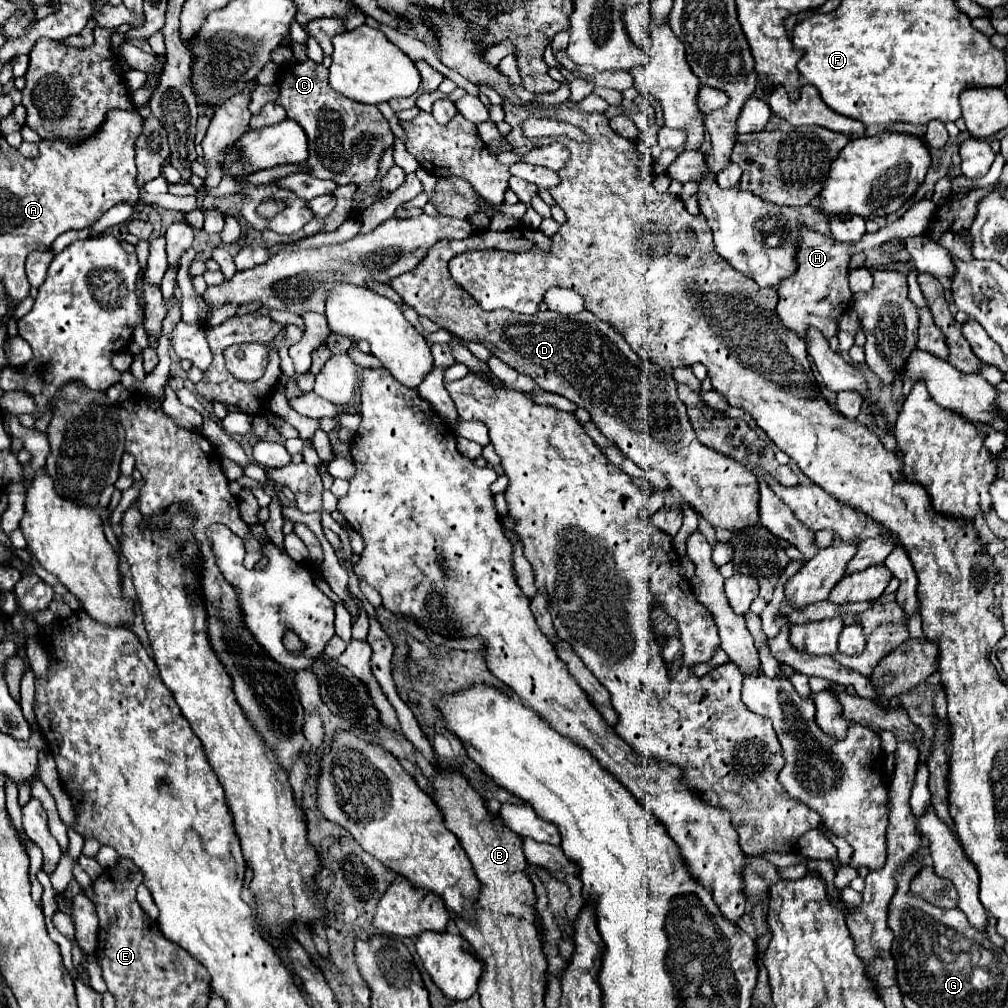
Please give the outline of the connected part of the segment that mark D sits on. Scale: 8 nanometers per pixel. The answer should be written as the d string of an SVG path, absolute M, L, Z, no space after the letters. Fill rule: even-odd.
M515 227L513 231L503 231L503 233L479 231L479 233L473 233L473 237L467 237L467 239L463 239L463 241L455 241L455 239L443 241L443 243L437 243L437 245L433 245L433 247L429 249L427 257L423 259L417 268L412 272L404 273L397 278L391 279L389 285L391 285L391 289L393 289L395 293L399 293L399 297L403 299L403 305L413 307L419 315L429 317L431 321L439 323L439 327L443 327L443 329L455 333L455 335L461 337L461 339L475 341L475 343L483 343L489 351L493 351L495 357L499 357L501 361L505 361L505 363L511 365L513 369L517 369L519 373L529 375L541 389L545 389L545 391L549 391L549 393L563 395L563 397L567 397L569 401L573 401L577 407L583 407L583 409L591 415L591 421L599 427L599 431L601 431L607 439L611 439L611 441L625 453L625 457L629 457L631 461L635 461L635 463L637 463L641 469L645 469L645 471L649 471L649 469L663 471L665 477L667 477L667 481L669 481L669 485L671 485L671 489L675 489L675 491L685 499L685 503L693 505L693 509L695 509L701 517L705 517L705 519L711 523L711 527L715 527L715 529L727 529L727 531L741 531L741 529L745 529L747 525L757 523L757 499L759 499L759 493L757 493L757 477L755 477L747 467L743 467L741 463L737 463L735 459L731 459L731 457L727 457L727 455L719 455L717 451L713 451L713 449L709 449L709 447L705 447L703 443L697 441L695 431L693 431L693 427L691 427L691 423L689 423L689 419L687 419L687 411L685 411L683 403L681 403L679 397L677 397L677 383L675 383L675 379L673 379L673 375L671 375L669 371L661 371L661 369L657 369L655 365L651 365L651 363L639 359L639 355L635 355L635 351L627 345L627 341L625 341L611 325L603 323L601 319L597 319L597 317L595 317L593 313L589 313L589 311L585 311L585 313L575 313L575 315L563 315L563 313L535 313L535 315L523 315L523 313L515 313L515 311L507 311L507 309L483 311L483 309L475 303L475 299L471 299L471 295L467 295L467 291L463 291L463 289L451 279L449 269L447 269L447 263L451 261L451 257L455 257L455 255L459 255L459 253L465 253L465 251L473 251L473 249L487 249L487 245L499 245L499 249L503 249L503 251L529 251L531 247L539 247L539 249L545 249L545 251L547 251L547 249L551 247L551 239L549 239L547 235L543 235L541 231L533 231L533 229L527 229L527 227Z

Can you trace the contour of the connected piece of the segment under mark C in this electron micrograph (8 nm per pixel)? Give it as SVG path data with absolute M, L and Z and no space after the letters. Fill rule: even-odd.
M311 59L303 63L279 65L277 69L279 97L277 103L287 111L287 119L297 121L309 139L309 175L331 179L337 185L373 181L379 175L381 155L393 147L395 135L389 121L375 105L355 103L329 87L329 69Z

